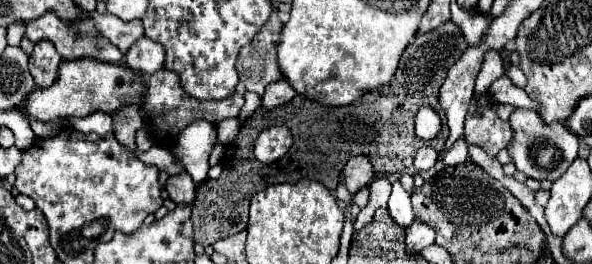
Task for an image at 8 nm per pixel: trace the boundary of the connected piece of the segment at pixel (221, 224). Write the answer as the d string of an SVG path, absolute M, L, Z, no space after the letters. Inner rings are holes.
M445 22L445 24L441 24L439 28L435 28L431 32L415 36L415 40L405 48L403 60L401 60L395 76L391 78L391 82L387 82L385 86L381 86L381 88L377 88L377 90L373 90L373 92L369 92L365 96L361 96L359 100L355 100L349 106L331 108L331 106L317 104L317 102L313 102L313 100L309 100L305 96L299 96L299 94L291 102L275 106L271 110L259 106L241 124L241 130L235 136L235 140L225 146L225 156L221 160L221 166L223 166L221 176L217 180L205 180L199 186L201 189L197 191L191 214L193 230L195 230L195 242L201 242L203 246L207 246L207 244L215 244L217 240L227 238L227 236L231 236L231 234L235 234L239 230L245 230L247 228L247 218L249 218L249 200L251 200L251 196L265 190L267 186L281 184L281 182L295 184L299 180L309 178L309 180L317 180L317 182L325 184L329 190L335 190L337 184L339 184L339 174L341 174L343 166L353 156L359 156L359 154L367 156L369 162L373 164L375 174L397 174L397 172L405 172L413 164L413 156L417 154L419 148L423 148L423 146L431 146L435 150L443 148L443 142L447 140L447 124L445 124L443 112L439 112L441 122L443 122L441 134L435 140L429 140L429 142L419 140L415 136L415 114L425 104L431 106L431 108L439 108L439 104L437 104L439 84L443 84L443 80L447 78L449 62L455 64L459 54L463 54L463 48L467 48L467 40L463 38L461 30L453 22ZM275 124L285 124L285 126L291 128L293 146L291 146L289 154L275 160L273 164L259 164L257 158L253 156L253 142L255 142L255 138L259 136L259 132L263 128L269 128L269 126L275 126Z

